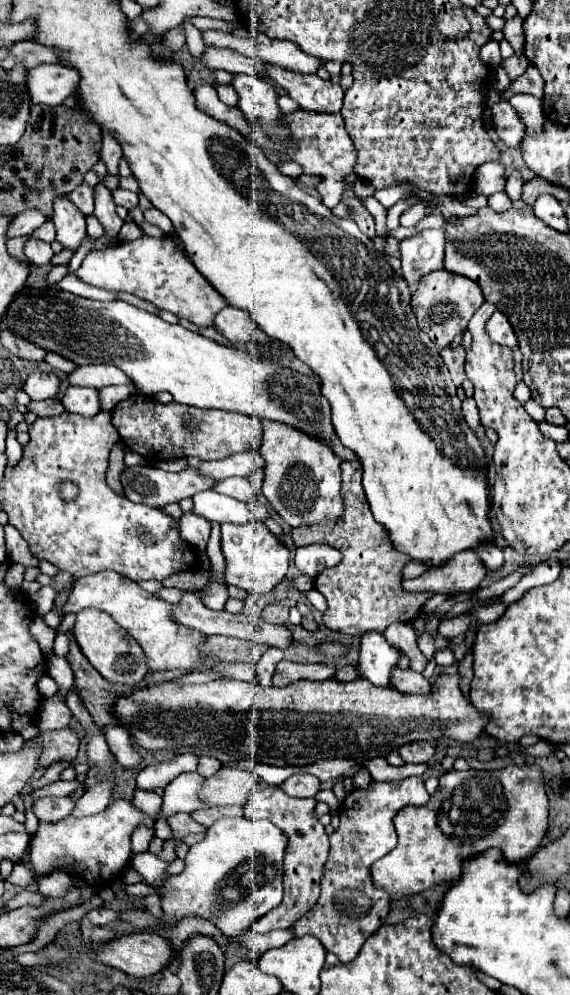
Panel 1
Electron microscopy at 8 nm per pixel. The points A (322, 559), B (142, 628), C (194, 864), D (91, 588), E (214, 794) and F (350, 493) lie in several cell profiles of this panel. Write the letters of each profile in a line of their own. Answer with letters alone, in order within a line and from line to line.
A
B D
C
E
F

